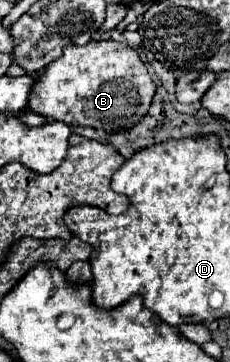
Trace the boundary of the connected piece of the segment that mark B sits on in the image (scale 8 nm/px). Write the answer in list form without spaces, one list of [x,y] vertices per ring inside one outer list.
[[[91,40],[87,46],[67,46],[63,56],[37,76],[29,108],[47,120],[115,132],[135,126],[147,114],[153,94],[155,82],[133,48],[121,42]]]

